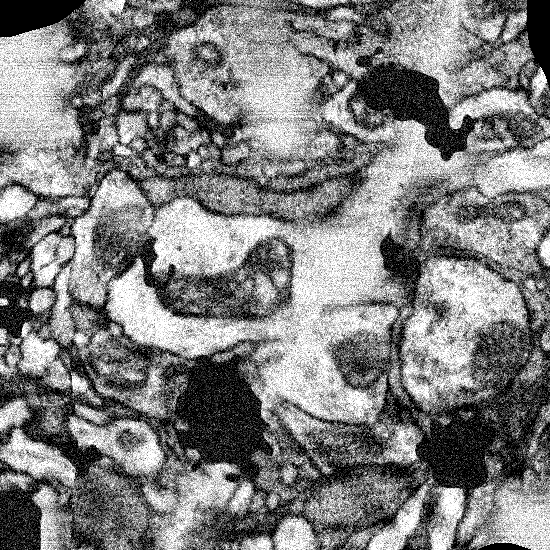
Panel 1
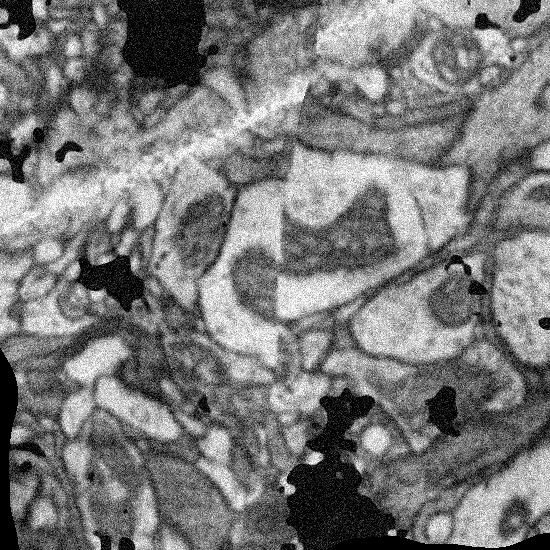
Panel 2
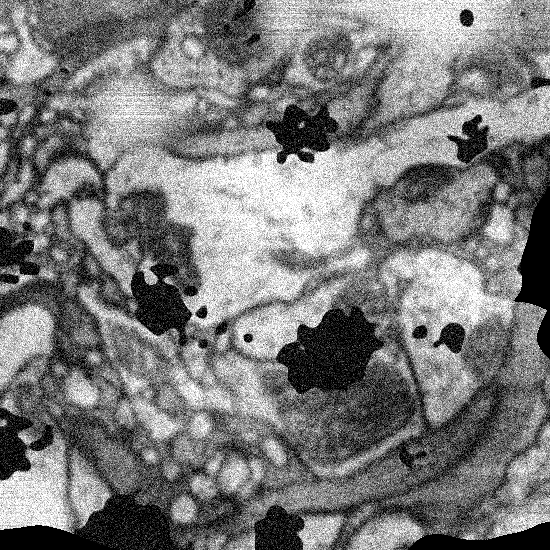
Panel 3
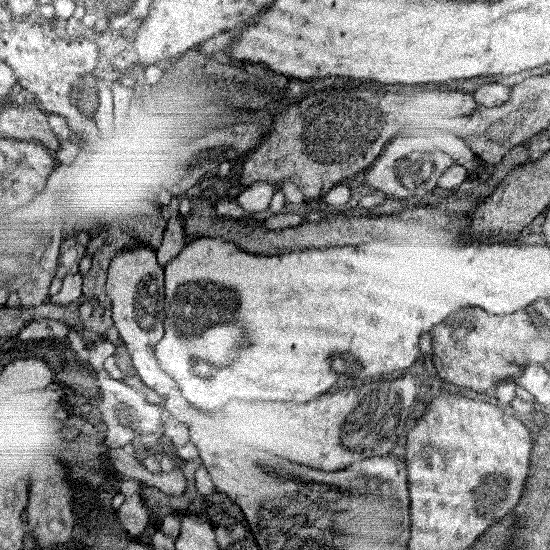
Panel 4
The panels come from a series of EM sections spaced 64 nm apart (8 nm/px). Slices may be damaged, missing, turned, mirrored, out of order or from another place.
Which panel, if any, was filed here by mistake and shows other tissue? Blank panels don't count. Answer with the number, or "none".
none

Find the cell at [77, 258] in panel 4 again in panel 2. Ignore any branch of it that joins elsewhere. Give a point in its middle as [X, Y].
[97, 243]

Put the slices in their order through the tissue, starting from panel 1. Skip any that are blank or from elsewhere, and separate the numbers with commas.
1, 2, 3, 4

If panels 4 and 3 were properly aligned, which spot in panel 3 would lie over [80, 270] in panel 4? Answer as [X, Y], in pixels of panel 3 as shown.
[40, 223]

